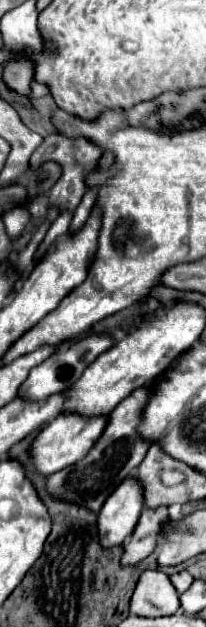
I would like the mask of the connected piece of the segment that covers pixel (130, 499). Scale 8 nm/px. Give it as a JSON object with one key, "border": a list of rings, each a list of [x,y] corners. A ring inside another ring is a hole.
{"border":[[[127,476],[99,510],[99,540],[103,546],[123,544],[133,532],[145,504],[143,482]]]}

